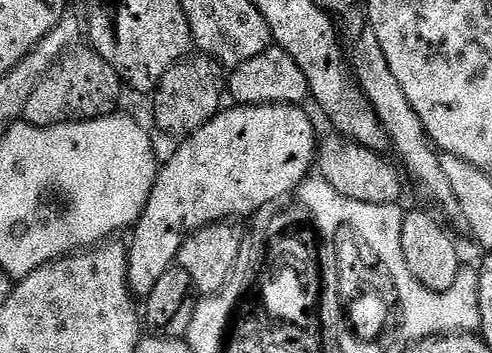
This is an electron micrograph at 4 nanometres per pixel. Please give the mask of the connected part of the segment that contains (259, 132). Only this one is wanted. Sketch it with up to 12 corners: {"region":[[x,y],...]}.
{"region":[[298,106],[221,109],[156,175],[128,285],[150,292],[206,226],[300,189]]}

